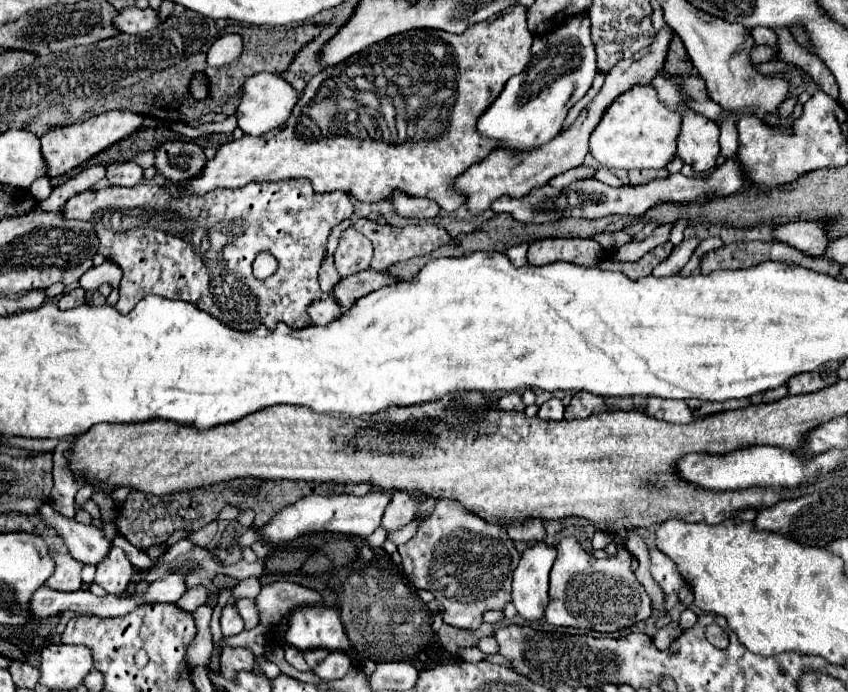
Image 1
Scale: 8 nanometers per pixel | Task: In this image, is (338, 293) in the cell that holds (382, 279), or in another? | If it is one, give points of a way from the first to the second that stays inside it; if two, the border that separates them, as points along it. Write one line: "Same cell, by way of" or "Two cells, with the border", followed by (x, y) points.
Same cell, by way of (360, 290)

